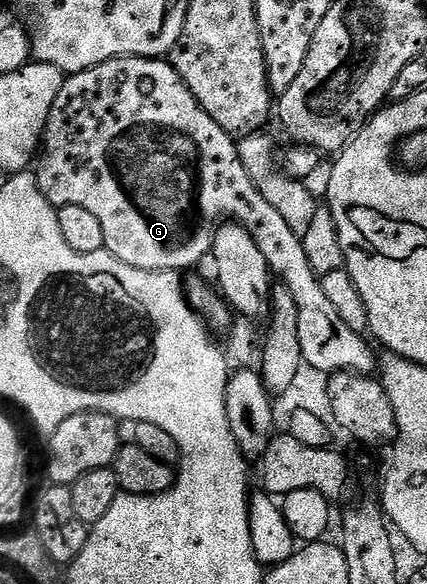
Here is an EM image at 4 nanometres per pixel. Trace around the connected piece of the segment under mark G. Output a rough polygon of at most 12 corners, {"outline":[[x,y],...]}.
{"outline":[[166,58],[64,78],[37,178],[137,269],[238,223],[304,363],[374,372],[302,238]]}

